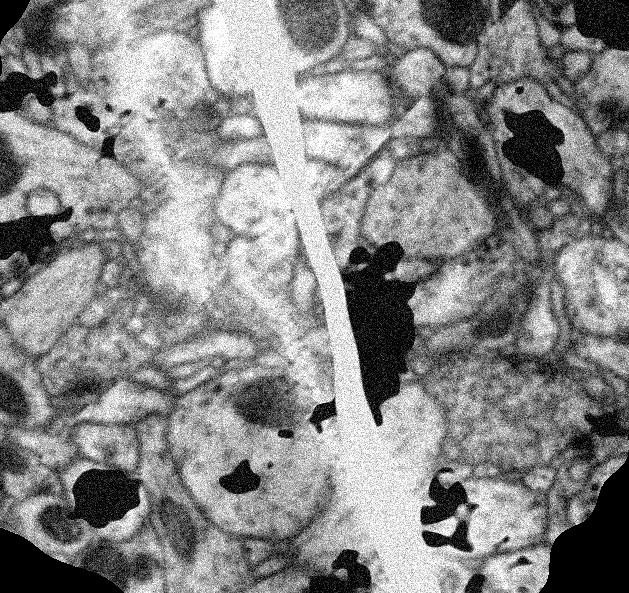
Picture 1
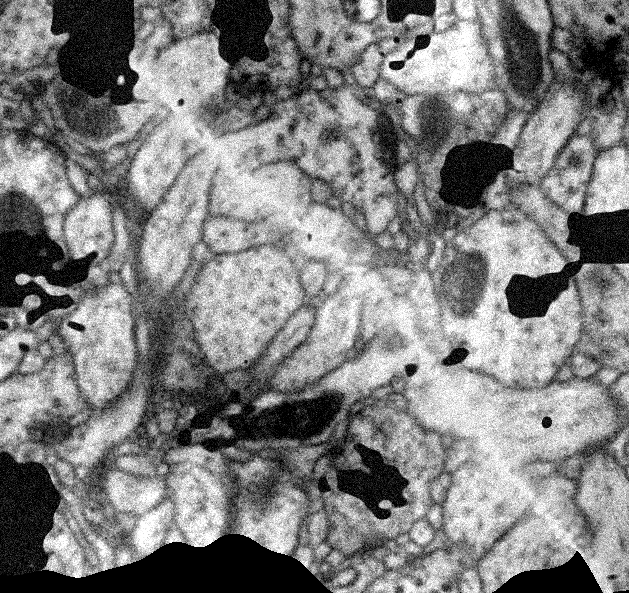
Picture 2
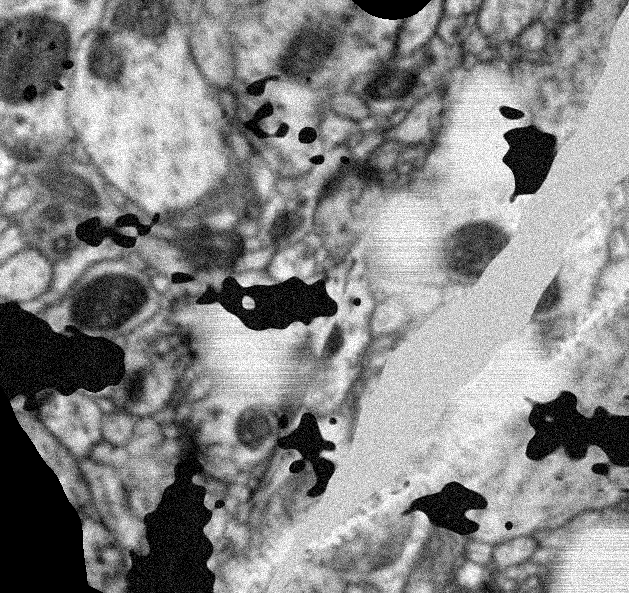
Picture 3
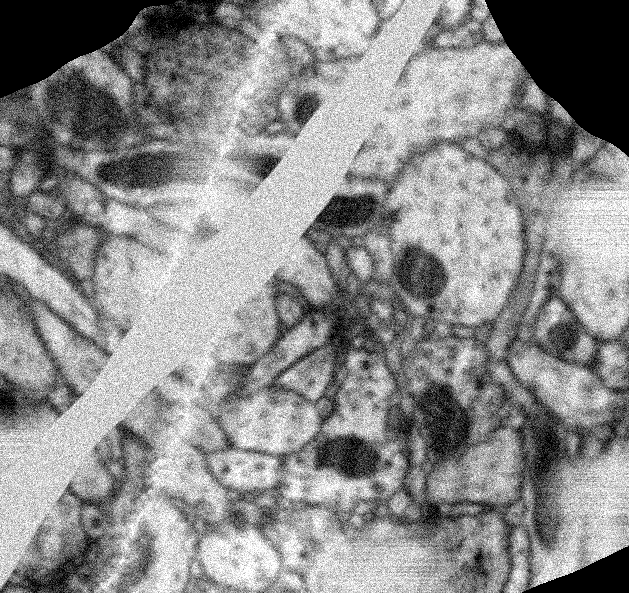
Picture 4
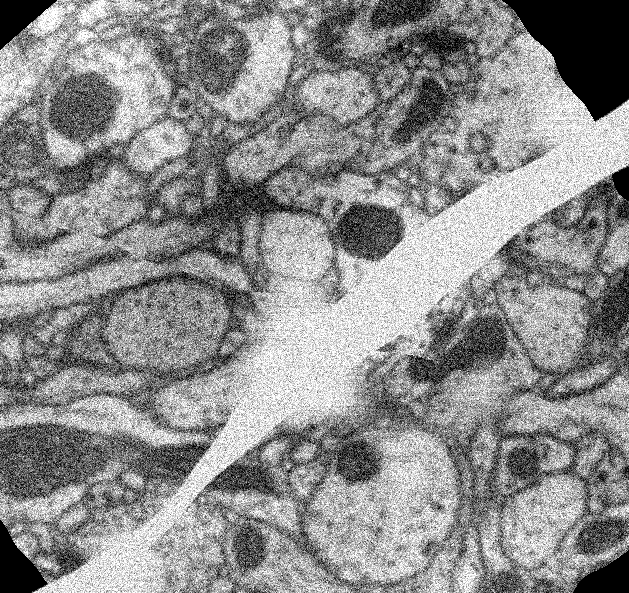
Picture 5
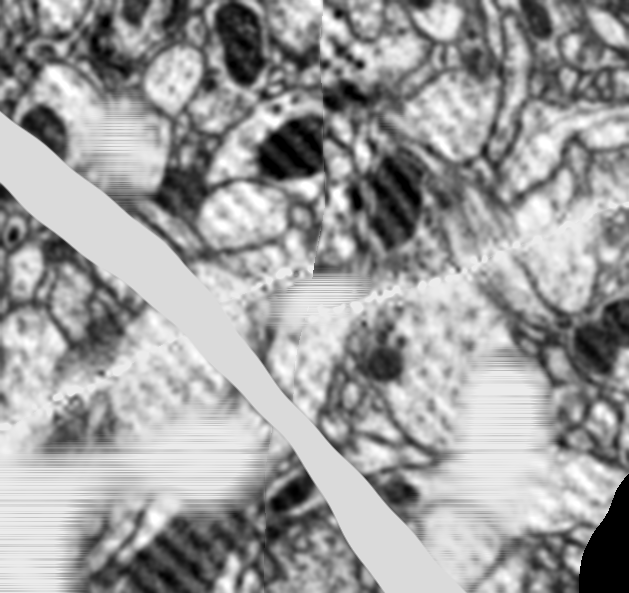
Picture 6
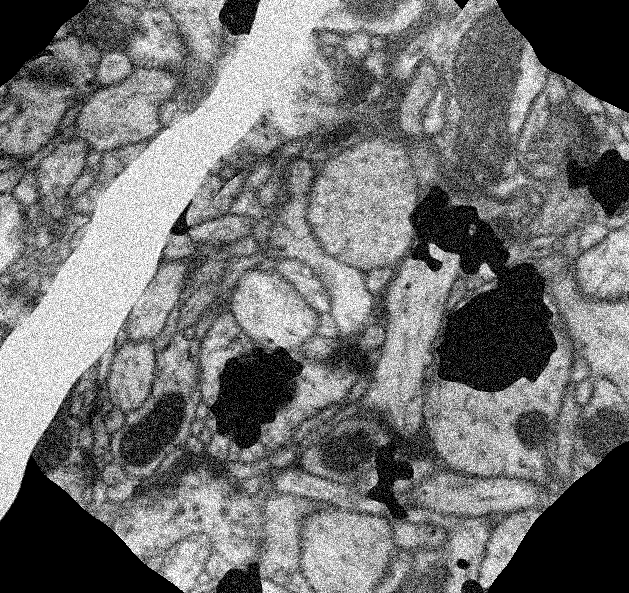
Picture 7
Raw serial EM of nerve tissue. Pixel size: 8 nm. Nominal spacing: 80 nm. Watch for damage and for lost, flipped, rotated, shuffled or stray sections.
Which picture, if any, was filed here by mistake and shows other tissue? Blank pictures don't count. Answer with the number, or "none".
3

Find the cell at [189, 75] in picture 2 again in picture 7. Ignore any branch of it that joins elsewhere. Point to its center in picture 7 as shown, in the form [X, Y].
[131, 375]

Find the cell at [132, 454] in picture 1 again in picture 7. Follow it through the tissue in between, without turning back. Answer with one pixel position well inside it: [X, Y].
[465, 544]

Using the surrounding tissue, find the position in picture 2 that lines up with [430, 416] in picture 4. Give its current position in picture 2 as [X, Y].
[423, 140]

